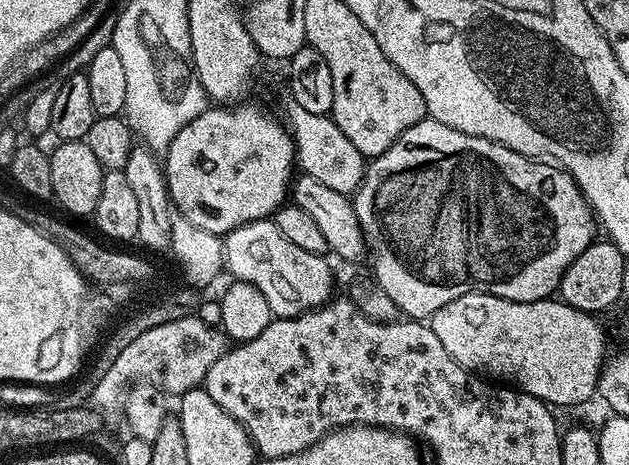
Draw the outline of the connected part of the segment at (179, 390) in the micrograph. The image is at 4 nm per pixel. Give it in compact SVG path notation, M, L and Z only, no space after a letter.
M196 317L170 320L167 324L148 329L116 357L108 373L95 385L89 402L102 413L117 403L119 406L135 378L134 374L153 383L167 396L181 397L185 391L192 390L205 380L208 369L212 369L212 364L224 357L227 349L228 336L225 331L210 327Z

